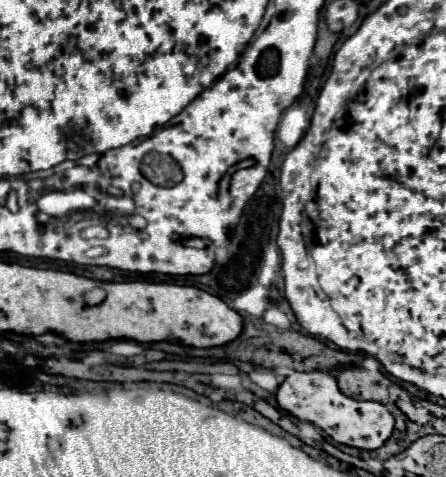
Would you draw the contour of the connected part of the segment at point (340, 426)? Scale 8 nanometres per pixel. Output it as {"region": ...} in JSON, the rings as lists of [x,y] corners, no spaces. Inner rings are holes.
{"region":[[[310,371],[310,373],[292,373],[278,389],[278,405],[292,413],[302,421],[310,421],[324,429],[334,441],[358,447],[358,449],[378,449],[394,429],[392,413],[378,401],[356,401],[338,391],[334,375],[326,371]]]}

